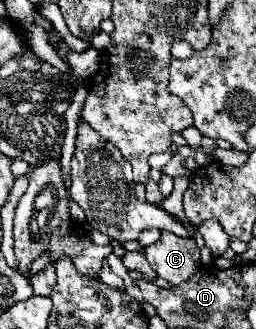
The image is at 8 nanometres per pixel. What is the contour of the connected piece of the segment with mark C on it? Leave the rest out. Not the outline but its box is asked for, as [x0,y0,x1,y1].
[146,230,200,286]

